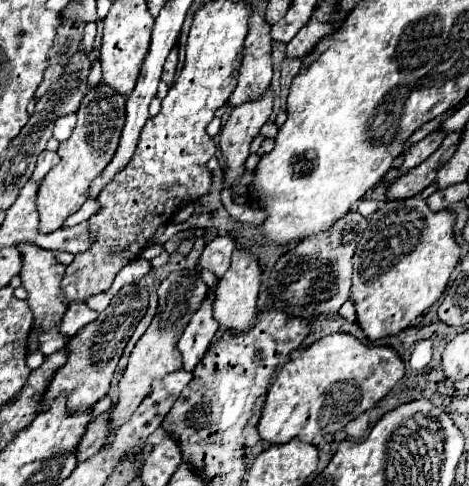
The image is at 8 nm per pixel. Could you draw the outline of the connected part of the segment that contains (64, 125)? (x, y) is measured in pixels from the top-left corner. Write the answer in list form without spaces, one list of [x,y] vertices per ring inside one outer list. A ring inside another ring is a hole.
[[[67,115],[55,121],[55,129],[53,129],[53,137],[57,141],[65,141],[71,135],[71,129],[75,127],[75,115]]]

